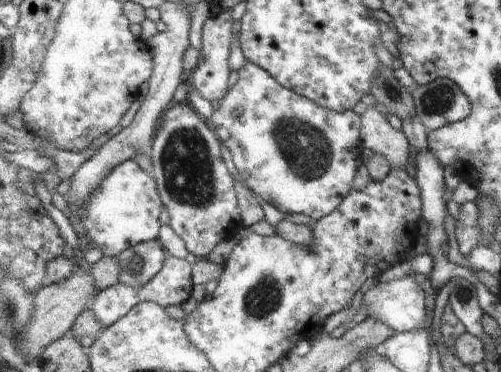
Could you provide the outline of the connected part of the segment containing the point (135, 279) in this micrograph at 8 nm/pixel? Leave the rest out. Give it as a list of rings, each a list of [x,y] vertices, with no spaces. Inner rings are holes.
[[[151,240],[123,250],[115,256],[121,268],[119,284],[135,290],[145,282],[151,282],[151,278],[161,270],[167,254],[159,240]]]

